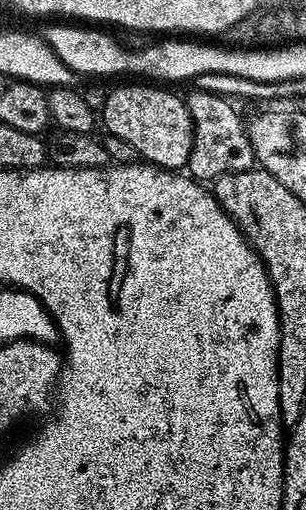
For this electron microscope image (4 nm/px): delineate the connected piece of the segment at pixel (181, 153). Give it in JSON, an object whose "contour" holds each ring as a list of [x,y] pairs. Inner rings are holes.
{"contour":[[[118,83],[115,89],[111,88],[106,94],[106,102],[100,111],[100,121],[106,124],[105,132],[125,141],[134,147],[143,162],[156,165],[160,169],[173,169],[182,171],[186,169],[188,155],[192,151],[194,142],[194,124],[185,100],[181,96],[169,93],[169,88],[159,87],[154,83]]]}

